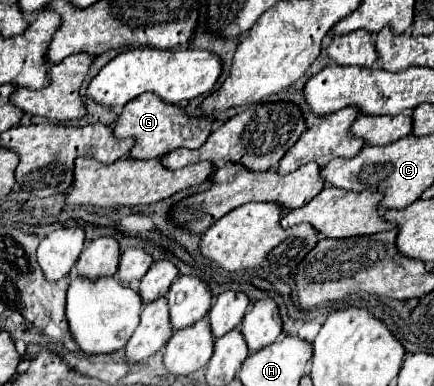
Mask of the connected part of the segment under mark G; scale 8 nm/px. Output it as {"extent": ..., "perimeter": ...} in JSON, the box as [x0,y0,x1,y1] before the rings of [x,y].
{"extent":[113,93,213,159],"perimeter":[[[147,93],[141,95],[133,101],[129,101],[121,115],[117,117],[115,125],[113,125],[113,135],[115,139],[133,139],[133,147],[129,151],[129,159],[159,159],[165,153],[185,147],[185,149],[199,149],[205,139],[209,137],[213,129],[213,121],[205,119],[205,117],[187,117],[179,107],[169,105],[169,103],[161,103],[161,99],[157,99],[157,95]]]}

